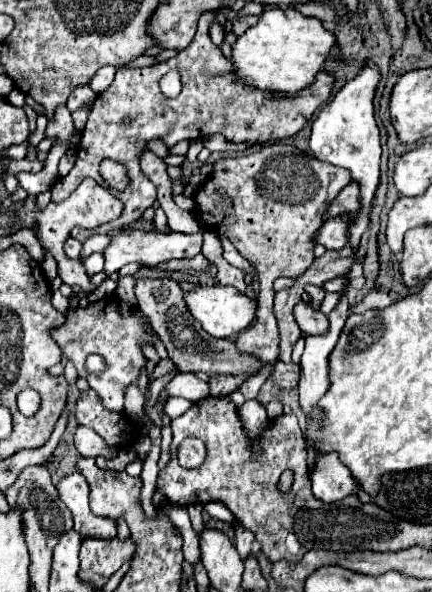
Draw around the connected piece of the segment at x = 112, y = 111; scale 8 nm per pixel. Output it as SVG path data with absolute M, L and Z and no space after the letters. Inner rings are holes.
M199 19L197 33L191 45L167 63L141 69L121 67L115 73L113 83L97 97L89 121L81 133L75 167L67 177L57 179L57 183L51 187L53 201L63 201L65 197L69 197L69 193L73 193L85 177L93 177L101 186L106 186L99 173L99 163L103 159L117 161L127 167L129 187L125 191L117 191L117 197L123 201L125 211L119 219L109 223L109 229L123 227L131 221L137 221L157 197L154 184L139 172L139 155L141 149L147 147L147 141L161 139L167 147L173 147L181 139L205 139L207 135L217 133L221 133L231 143L247 145L265 143L267 139L287 139L297 135L305 127L305 123L311 121L317 109L329 99L333 77L327 73L319 73L319 77L315 77L315 81L307 85L307 89L301 89L291 97L253 91L245 85L239 85L229 75L231 63L209 37L211 21L213 19ZM171 69L179 71L183 83L183 89L175 99L165 97L159 89L159 79ZM123 115L131 117L131 125L123 125Z

